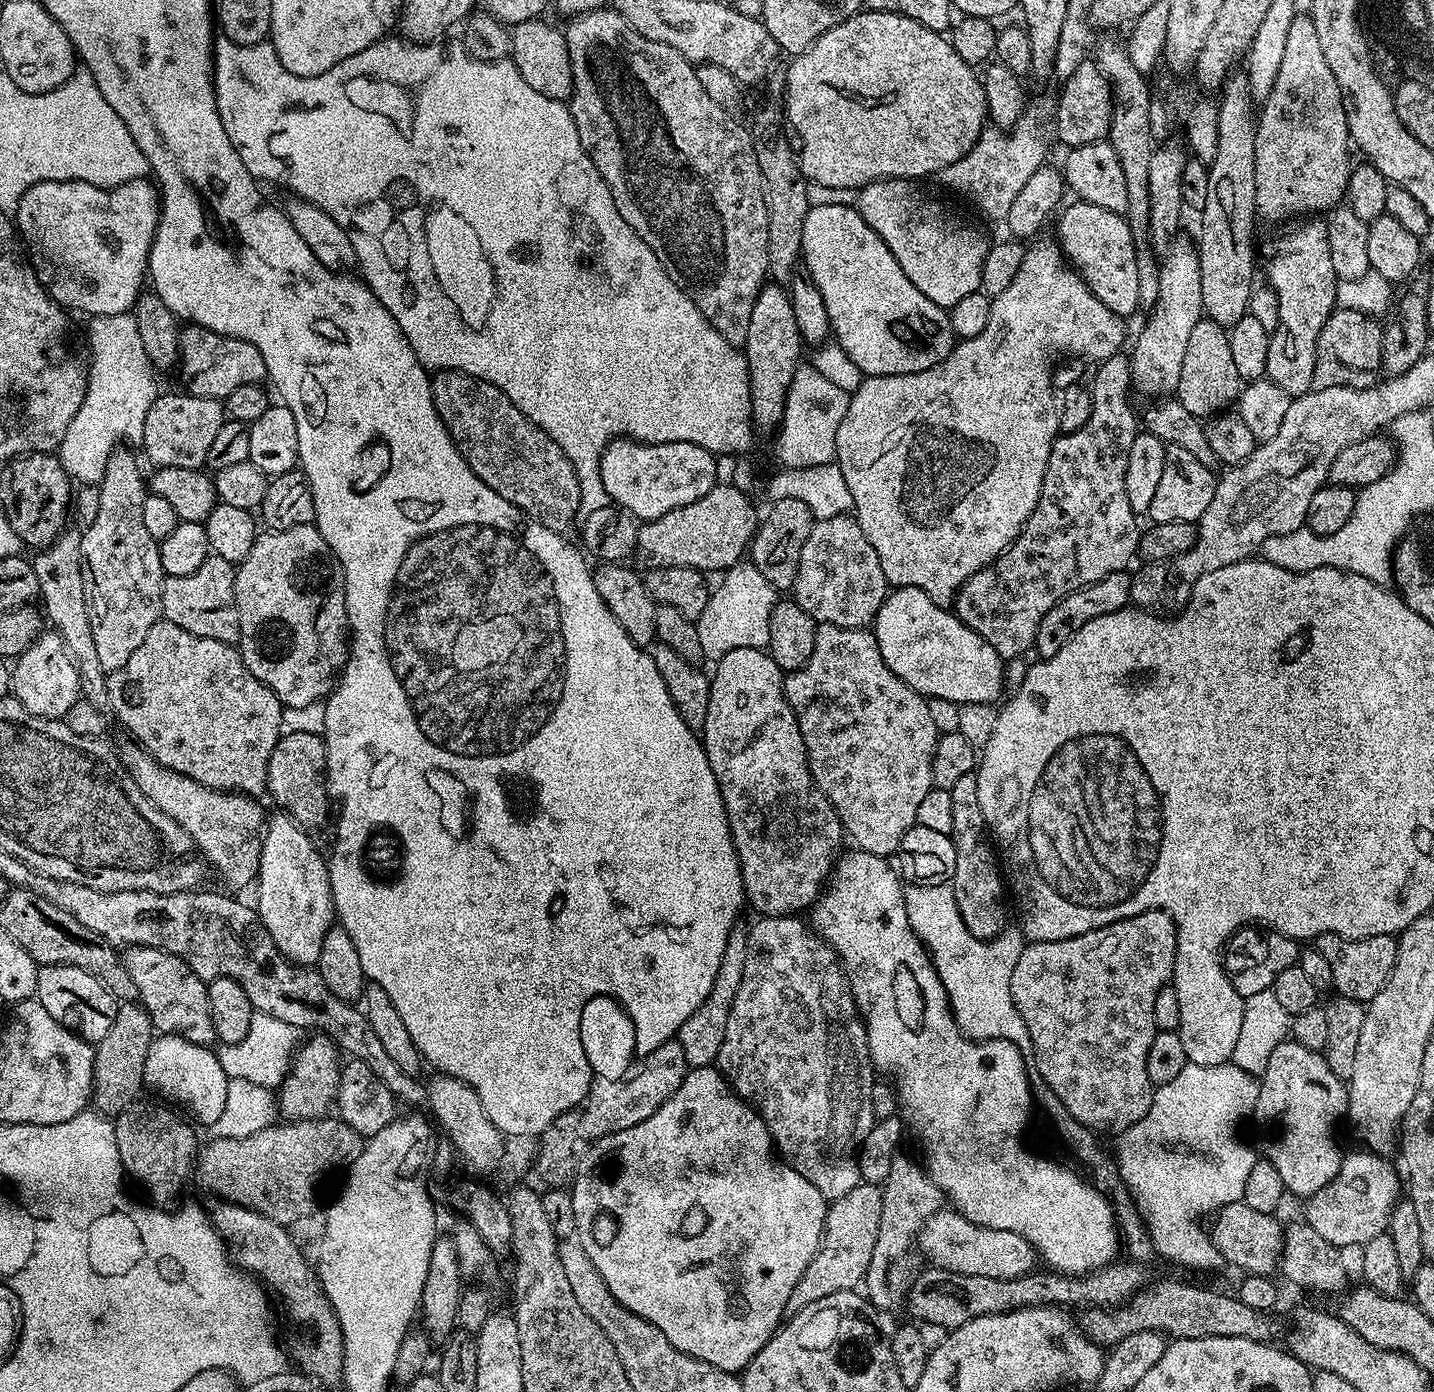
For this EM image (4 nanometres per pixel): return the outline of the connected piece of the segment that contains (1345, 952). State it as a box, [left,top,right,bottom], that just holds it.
[1314,932,1396,1002]

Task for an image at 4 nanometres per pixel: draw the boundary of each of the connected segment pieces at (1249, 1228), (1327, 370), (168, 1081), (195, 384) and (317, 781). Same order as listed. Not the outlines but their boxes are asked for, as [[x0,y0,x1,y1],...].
[[1210,1200,1285,1276],[1312,307,1383,388],[144,1035,229,1126],[178,323,267,401],[267,732,333,836]]

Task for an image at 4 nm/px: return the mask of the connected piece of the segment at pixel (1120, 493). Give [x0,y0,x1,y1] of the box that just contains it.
[954,354,1142,662]

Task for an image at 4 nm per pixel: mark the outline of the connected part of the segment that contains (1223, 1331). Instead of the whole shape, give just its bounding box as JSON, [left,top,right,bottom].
[1079,1280,1286,1346]

